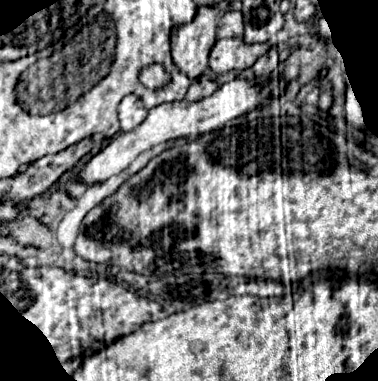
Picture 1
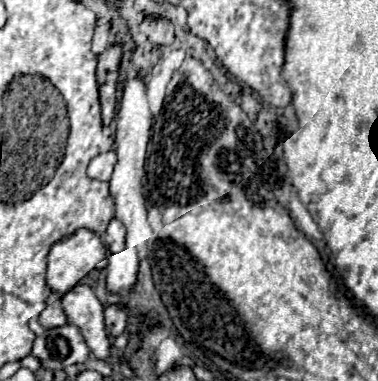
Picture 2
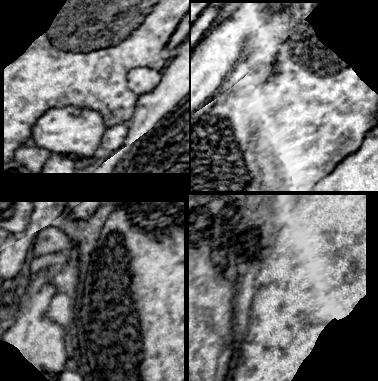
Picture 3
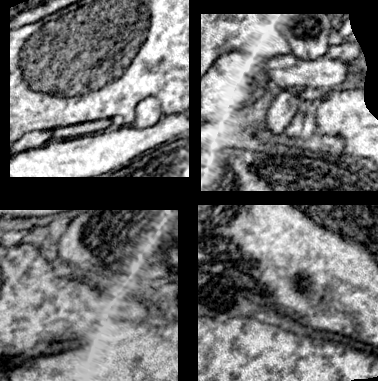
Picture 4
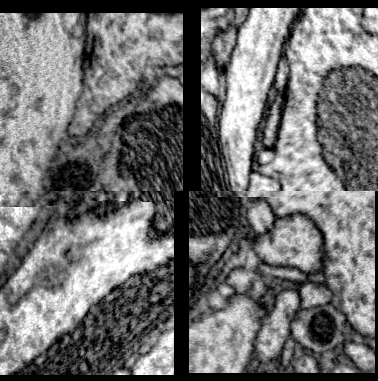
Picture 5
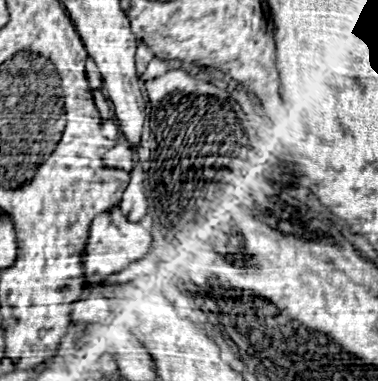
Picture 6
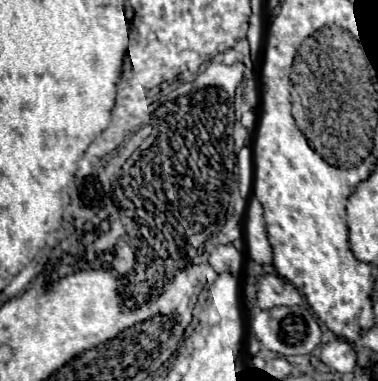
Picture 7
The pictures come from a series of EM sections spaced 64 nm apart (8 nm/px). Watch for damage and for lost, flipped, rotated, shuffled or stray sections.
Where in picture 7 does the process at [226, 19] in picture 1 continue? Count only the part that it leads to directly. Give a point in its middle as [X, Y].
[276, 292]

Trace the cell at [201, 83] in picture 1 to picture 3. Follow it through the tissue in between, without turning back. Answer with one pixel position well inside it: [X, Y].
[112, 137]

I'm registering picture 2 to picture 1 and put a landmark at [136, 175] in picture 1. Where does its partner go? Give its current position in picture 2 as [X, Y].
[155, 147]

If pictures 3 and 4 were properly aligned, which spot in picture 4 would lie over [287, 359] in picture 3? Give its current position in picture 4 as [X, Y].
[301, 379]

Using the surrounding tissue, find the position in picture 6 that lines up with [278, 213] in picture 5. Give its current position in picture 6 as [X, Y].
[112, 209]

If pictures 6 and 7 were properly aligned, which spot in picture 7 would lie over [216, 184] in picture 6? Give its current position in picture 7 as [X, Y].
[170, 212]

